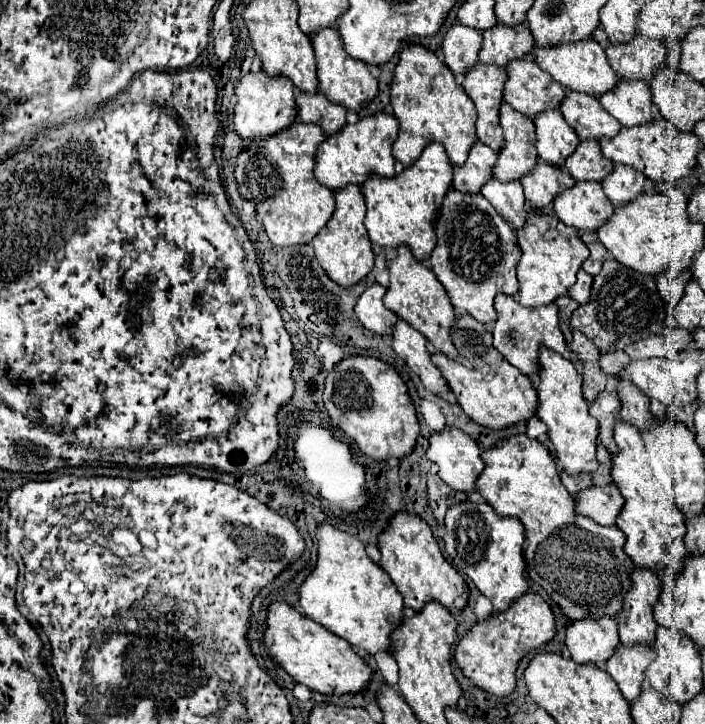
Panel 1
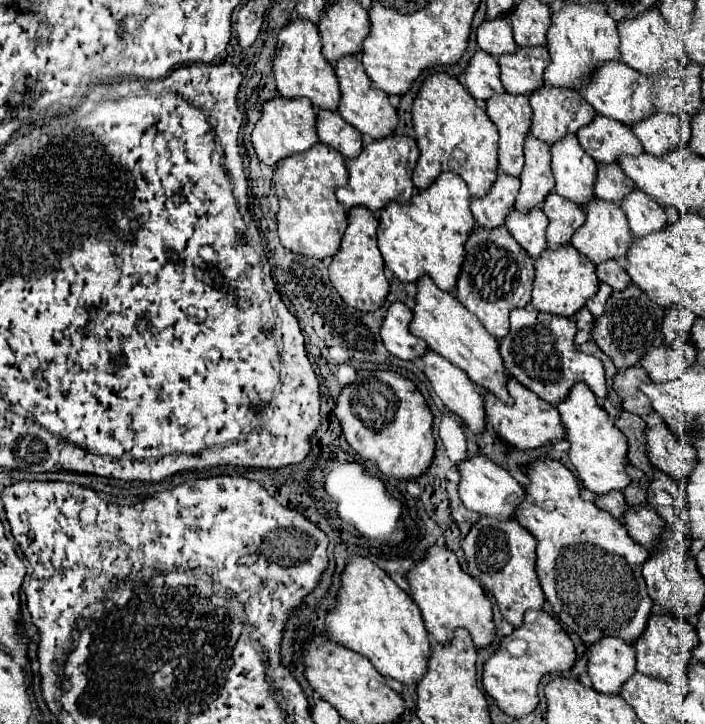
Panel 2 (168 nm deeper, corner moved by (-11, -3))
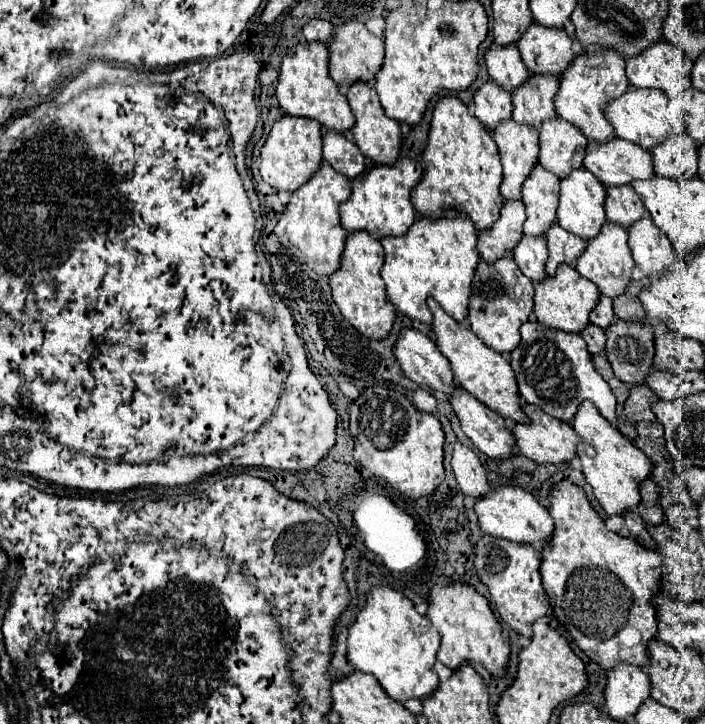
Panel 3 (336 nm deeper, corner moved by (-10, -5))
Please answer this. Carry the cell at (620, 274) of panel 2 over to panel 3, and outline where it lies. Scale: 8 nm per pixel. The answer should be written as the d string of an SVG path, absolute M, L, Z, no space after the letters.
M633 282L629 284L627 292L613 298L613 308L615 308L615 314L621 318L621 320L631 320L631 322L647 322L647 316L643 312L643 306L639 302L639 292L645 288L645 282Z

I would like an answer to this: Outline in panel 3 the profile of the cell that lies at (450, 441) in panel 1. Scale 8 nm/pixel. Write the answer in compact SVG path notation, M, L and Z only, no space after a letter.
M517 486L491 488L489 496L475 502L475 512L479 518L481 530L489 536L503 538L509 542L519 542L519 544L531 544L531 546L537 544L539 548L551 546L553 530L555 530L553 520L549 512L535 500L535 496L525 492L523 488L517 488Z

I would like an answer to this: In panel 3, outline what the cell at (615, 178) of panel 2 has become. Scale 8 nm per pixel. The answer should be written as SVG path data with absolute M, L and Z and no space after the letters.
M631 186L607 188L605 210L607 210L607 220L619 224L625 230L629 230L639 218L645 216L643 200Z

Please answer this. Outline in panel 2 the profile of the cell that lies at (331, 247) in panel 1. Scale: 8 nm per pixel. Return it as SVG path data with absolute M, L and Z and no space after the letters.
M356 206L356 210L350 210L342 246L330 262L330 280L334 288L348 306L354 306L362 312L380 308L388 294L388 280L384 276L384 260L376 244L376 230L378 218L376 214L372 214L372 210L364 210L364 206Z

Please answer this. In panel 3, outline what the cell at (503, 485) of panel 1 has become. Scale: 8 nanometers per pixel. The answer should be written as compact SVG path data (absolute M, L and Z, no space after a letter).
M567 480L551 492L549 514L555 522L555 536L553 546L543 548L541 580L557 620L603 670L611 670L619 662L647 666L649 640L657 632L653 598L665 574L661 554L609 532L583 488Z

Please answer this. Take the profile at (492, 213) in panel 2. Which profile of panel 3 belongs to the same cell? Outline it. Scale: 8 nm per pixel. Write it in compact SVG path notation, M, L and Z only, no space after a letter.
M517 200L505 202L501 210L501 218L491 226L491 230L479 234L479 252L481 258L487 262L501 260L509 252L515 250L523 236L523 220L525 220L525 206Z

